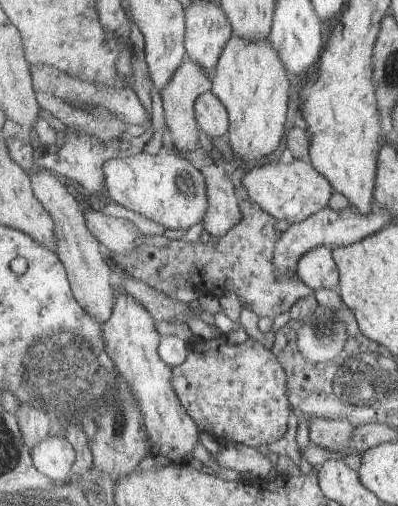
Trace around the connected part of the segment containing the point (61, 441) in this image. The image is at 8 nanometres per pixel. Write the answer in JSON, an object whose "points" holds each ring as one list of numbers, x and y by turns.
{"points":[[49,433,48,436,31,450,33,463,47,482,62,487,73,478,71,469,75,463,75,449,67,438,59,437,60,433]]}

